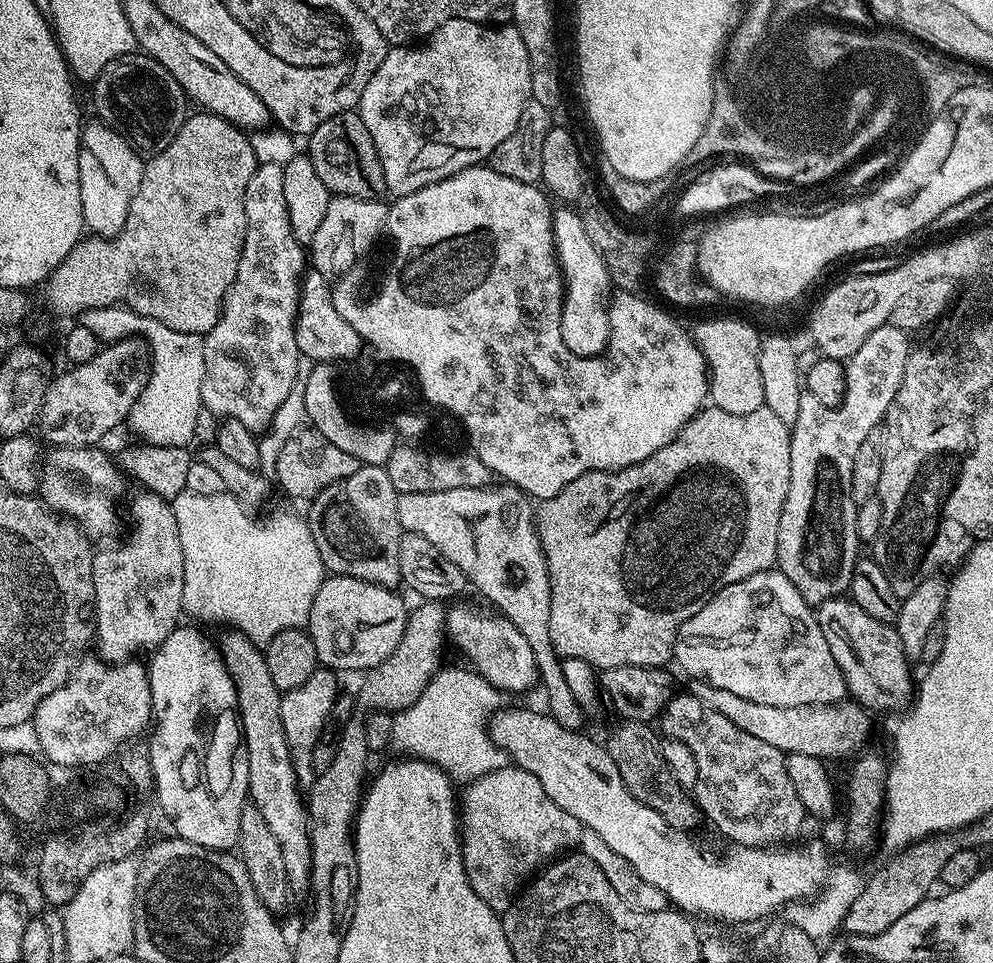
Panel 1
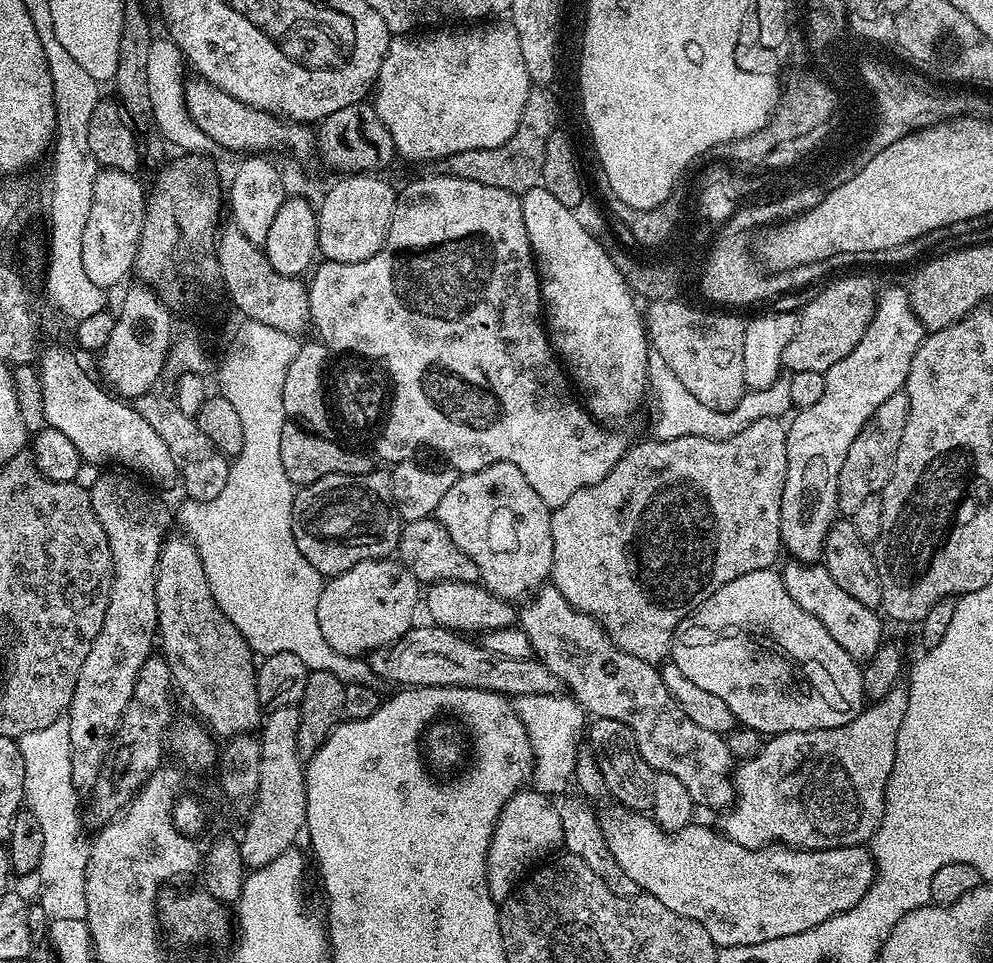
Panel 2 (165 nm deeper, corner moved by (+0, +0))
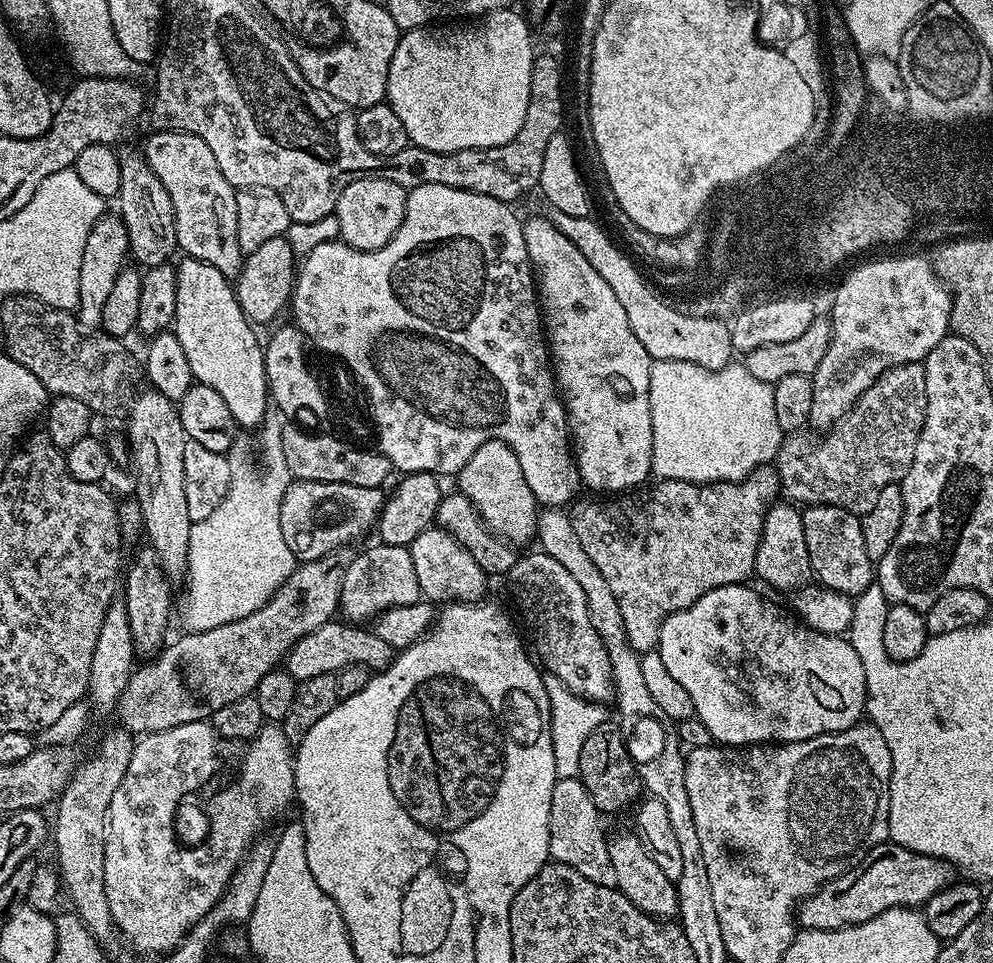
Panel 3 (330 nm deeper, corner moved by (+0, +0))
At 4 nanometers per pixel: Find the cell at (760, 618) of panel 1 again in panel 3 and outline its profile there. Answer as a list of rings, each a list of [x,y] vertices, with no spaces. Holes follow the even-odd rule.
[[[747,583],[718,586],[702,594],[702,598],[698,598],[698,602],[694,602],[686,610],[678,610],[670,614],[666,622],[662,622],[658,645],[662,663],[665,664],[666,670],[670,670],[670,678],[675,678],[681,684],[682,690],[690,694],[695,719],[697,721],[700,719],[704,723],[705,730],[716,739],[713,741],[720,746],[759,746],[769,742],[793,744],[822,734],[841,732],[857,723],[865,715],[868,691],[866,690],[866,670],[862,670],[862,658],[858,658],[858,650],[854,650],[851,639],[815,632],[797,619],[791,611],[783,612],[774,601],[759,596],[754,589],[748,587]]]

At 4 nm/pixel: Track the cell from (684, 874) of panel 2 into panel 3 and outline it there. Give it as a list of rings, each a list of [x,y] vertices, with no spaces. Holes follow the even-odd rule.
[[[885,842],[865,852],[863,860],[855,868],[843,872],[841,876],[835,876],[828,884],[822,884],[812,896],[801,900],[798,905],[798,924],[801,929],[810,932],[833,932],[866,922],[891,908],[919,909],[930,898],[934,898],[934,894],[938,894],[943,888],[949,888],[957,876],[957,869],[944,860],[918,854],[914,850],[903,848],[901,844]]]

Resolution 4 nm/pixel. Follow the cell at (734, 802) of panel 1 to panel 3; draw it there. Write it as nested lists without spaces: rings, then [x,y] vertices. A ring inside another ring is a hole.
[[[535,550],[517,555],[514,566],[510,566],[506,583],[516,599],[516,608],[532,635],[531,647],[536,647],[535,655],[539,663],[546,669],[547,675],[557,676],[564,685],[574,694],[578,694],[584,700],[608,702],[614,696],[614,683],[612,679],[612,667],[610,666],[610,654],[606,654],[606,646],[602,646],[602,638],[598,630],[594,630],[594,622],[590,618],[590,610],[586,606],[586,594],[582,594],[582,586],[570,575],[570,570],[558,562],[550,554],[543,550]]]

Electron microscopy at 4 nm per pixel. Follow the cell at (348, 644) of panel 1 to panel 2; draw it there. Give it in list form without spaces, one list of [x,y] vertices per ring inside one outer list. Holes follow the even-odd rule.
[[[399,559],[363,560],[358,566],[350,566],[342,574],[331,577],[325,583],[322,594],[318,598],[318,626],[322,629],[322,638],[334,646],[334,650],[343,656],[367,657],[374,650],[393,644],[402,634],[413,627],[416,607],[422,604],[422,585],[420,581],[406,570]]]

